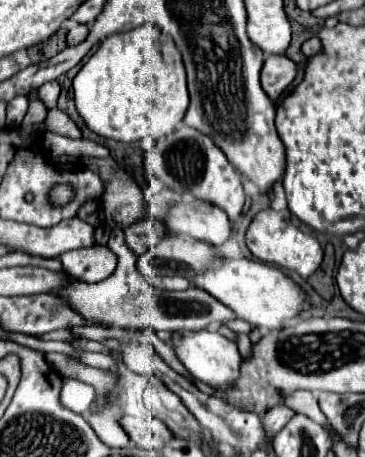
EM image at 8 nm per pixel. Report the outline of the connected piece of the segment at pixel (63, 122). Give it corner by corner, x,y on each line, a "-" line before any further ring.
58,108
48,110
44,126
46,126
48,132
56,132
56,134
62,134
62,136
68,136
68,138
80,138
82,136
80,130
78,130
78,126
70,120
70,116
64,114

